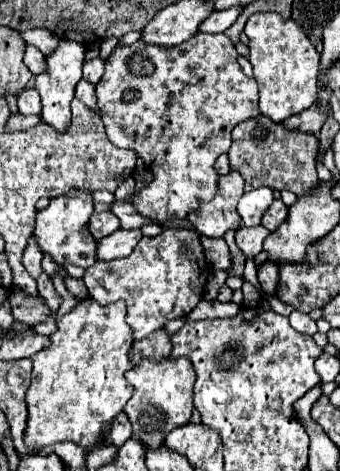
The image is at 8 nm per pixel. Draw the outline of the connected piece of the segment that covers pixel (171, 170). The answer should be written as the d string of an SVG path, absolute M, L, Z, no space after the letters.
M198 32L194 38L174 46L174 48L162 48L162 46L156 46L156 44L146 44L142 40L134 42L132 46L122 46L118 44L112 54L108 56L106 60L106 72L104 76L100 78L100 82L96 84L96 96L98 96L98 108L100 108L100 116L102 116L102 122L106 126L106 134L108 134L108 140L114 144L114 146L122 146L122 148L130 148L134 150L144 162L146 166L152 170L154 174L154 180L148 184L148 188L144 188L136 198L134 198L134 206L138 206L138 212L140 214L146 214L148 218L154 218L154 222L166 222L166 218L186 218L190 210L196 210L200 202L208 200L214 196L214 190L218 188L218 174L214 170L214 162L220 154L228 152L230 148L230 132L232 128L238 124L238 122L244 122L246 118L256 118L260 114L258 110L258 84L254 78L248 78L242 74L238 62L238 52L232 44L232 40L226 36L226 34L206 34L206 32Z

